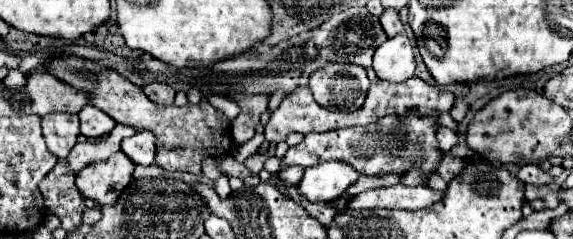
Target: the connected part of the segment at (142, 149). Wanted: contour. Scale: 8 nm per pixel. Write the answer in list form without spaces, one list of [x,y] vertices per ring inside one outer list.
[[[142,131],[136,133],[134,137],[128,137],[126,141],[122,141],[122,151],[136,163],[136,165],[152,165],[154,157],[156,157],[156,139]]]

